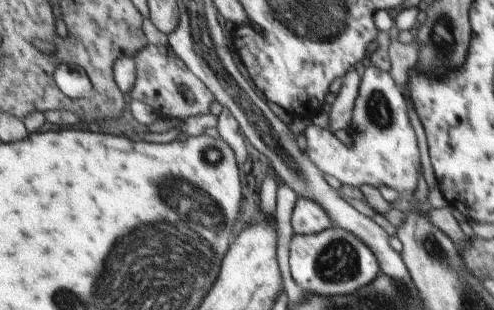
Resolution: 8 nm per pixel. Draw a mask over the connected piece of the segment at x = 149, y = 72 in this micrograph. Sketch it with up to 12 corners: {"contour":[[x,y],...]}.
{"contour":[[167,44],[135,57],[133,100],[163,118],[209,113],[213,91]]}

